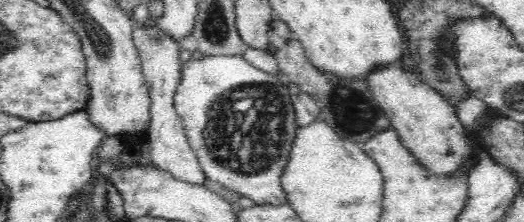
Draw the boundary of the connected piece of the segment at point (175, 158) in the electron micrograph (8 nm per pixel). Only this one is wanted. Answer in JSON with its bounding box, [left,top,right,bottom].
[132,21,208,186]

